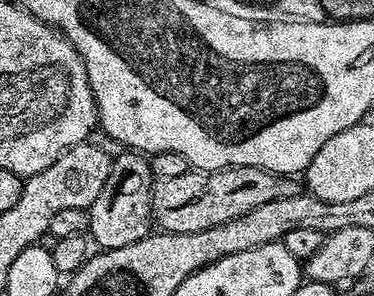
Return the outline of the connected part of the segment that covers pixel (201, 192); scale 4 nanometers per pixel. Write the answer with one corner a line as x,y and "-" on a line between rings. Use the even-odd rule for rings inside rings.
246,165
190,171
175,175
175,179
154,180
151,195
153,220
156,228
166,233
207,231
207,227
245,217
247,211
255,211
255,207
263,207
263,203
294,197
299,191
299,185
293,181
296,180
292,176

